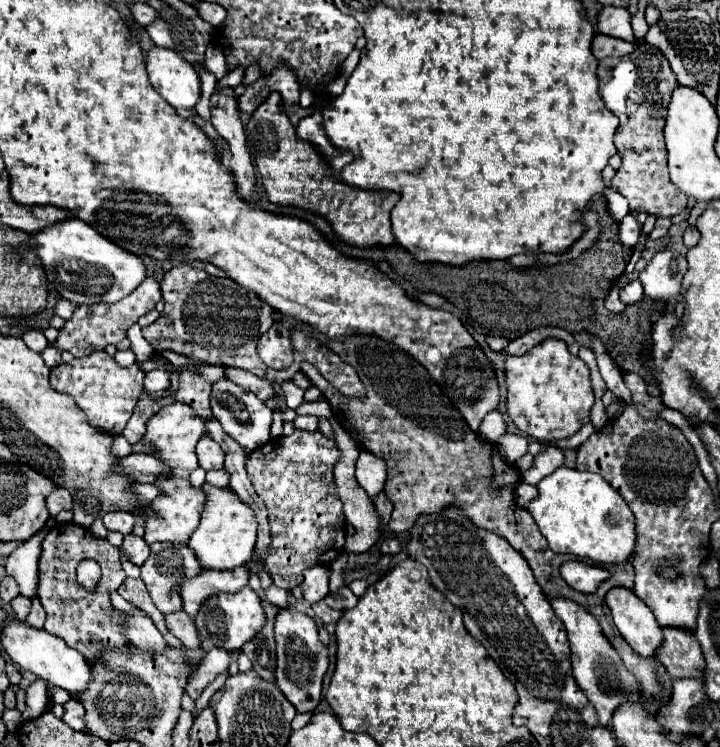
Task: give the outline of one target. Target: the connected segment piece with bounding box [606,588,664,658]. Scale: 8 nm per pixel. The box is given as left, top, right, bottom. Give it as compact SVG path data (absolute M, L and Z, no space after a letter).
M626 588L610 590L606 602L622 638L642 658L654 658L660 642L664 642L664 634L656 618L652 618L652 610L648 610L648 606L644 606L644 602Z

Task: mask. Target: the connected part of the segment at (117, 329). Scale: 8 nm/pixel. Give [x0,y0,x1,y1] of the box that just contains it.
[56,278,162,358]

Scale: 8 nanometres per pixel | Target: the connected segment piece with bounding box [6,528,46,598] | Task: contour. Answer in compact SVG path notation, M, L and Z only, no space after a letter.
M46 528L34 534L28 542L20 544L6 560L6 574L14 576L20 586L20 594L34 598L38 588L38 558L42 550L42 540L46 536Z

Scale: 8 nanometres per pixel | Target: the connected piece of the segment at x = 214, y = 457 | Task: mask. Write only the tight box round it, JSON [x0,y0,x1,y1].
[196,436,224,472]

